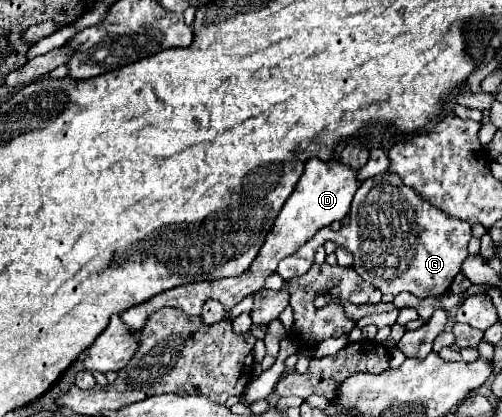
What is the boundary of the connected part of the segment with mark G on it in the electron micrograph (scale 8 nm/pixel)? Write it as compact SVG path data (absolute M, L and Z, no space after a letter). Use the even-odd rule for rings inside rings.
M385 171L361 183L351 203L351 219L341 231L333 233L329 227L317 231L313 239L279 263L277 273L289 281L309 271L315 251L327 239L349 249L353 253L355 271L381 293L409 291L417 297L439 297L447 293L451 281L461 271L461 263L467 259L471 225L463 219L445 215L407 187L397 173Z

